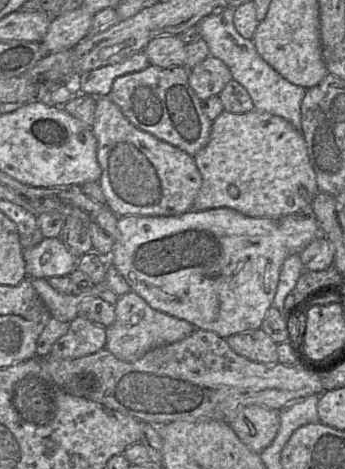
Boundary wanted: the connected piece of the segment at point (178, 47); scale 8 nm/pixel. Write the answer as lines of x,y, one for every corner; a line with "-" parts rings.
161,36
152,39
143,52
153,66
183,67
186,59
185,46
179,36

